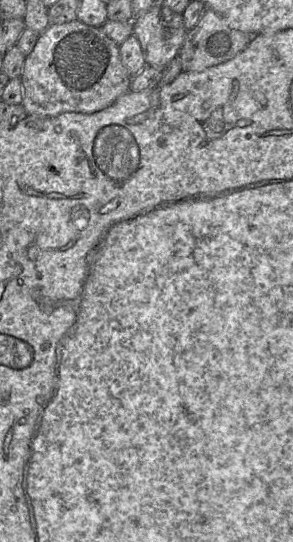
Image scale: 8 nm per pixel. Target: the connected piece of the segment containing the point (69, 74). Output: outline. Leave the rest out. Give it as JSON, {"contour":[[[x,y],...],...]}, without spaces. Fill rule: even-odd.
{"contour":[[[76,19],[63,24],[50,24],[26,56],[22,73],[22,105],[27,115],[57,116],[65,112],[94,113],[112,105],[130,91],[133,76],[123,64],[119,45],[110,39],[102,27],[87,25]]]}

